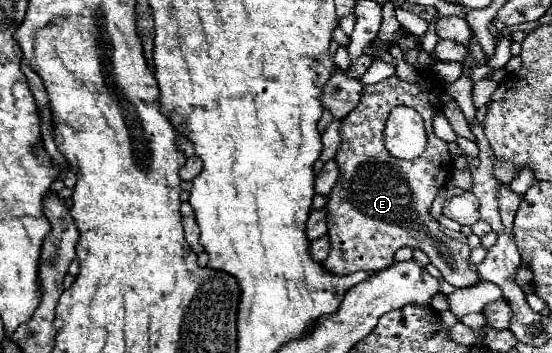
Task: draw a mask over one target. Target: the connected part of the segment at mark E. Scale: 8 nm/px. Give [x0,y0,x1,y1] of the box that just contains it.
[322,70,478,288]

